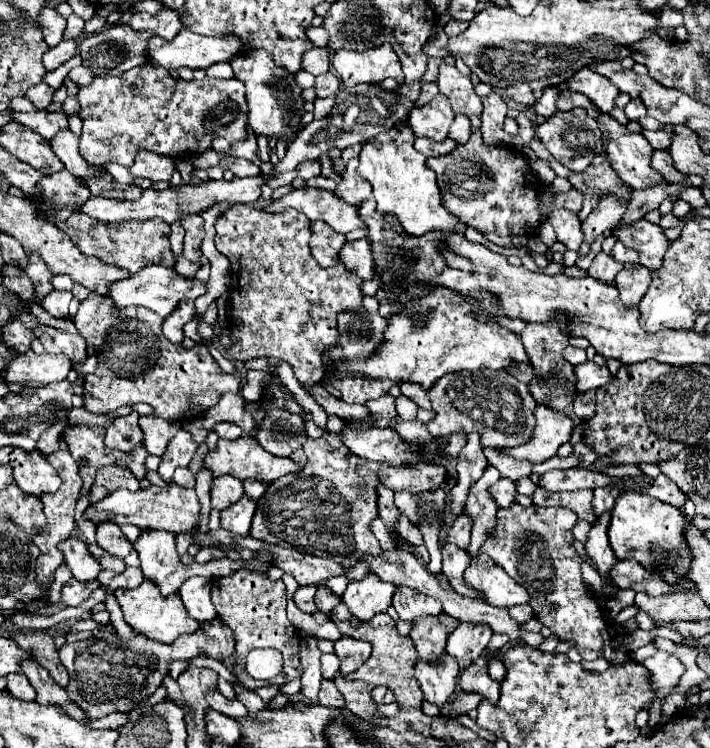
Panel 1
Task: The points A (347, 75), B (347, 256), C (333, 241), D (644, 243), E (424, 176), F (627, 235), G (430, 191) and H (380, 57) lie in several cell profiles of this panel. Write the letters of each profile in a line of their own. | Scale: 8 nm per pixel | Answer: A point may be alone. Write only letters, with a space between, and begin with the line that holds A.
A H
B
C
D F
E G

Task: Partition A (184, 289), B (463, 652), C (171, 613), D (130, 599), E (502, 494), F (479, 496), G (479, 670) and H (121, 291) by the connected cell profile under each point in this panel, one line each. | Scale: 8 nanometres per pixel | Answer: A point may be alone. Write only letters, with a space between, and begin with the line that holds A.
A H
B
C D
E
F
G

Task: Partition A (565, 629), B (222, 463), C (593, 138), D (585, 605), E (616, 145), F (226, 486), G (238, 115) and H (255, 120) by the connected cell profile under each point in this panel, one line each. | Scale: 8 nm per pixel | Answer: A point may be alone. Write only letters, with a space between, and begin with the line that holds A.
A D
B
C
E
F
G
H

